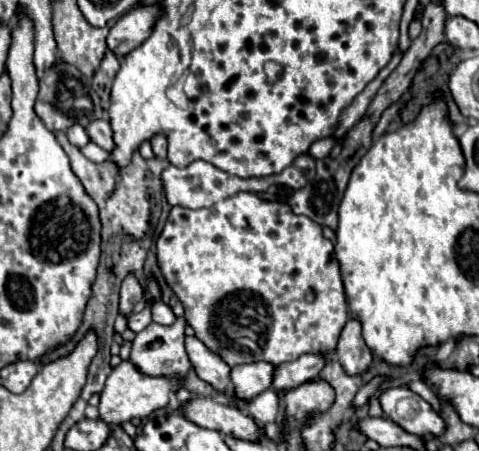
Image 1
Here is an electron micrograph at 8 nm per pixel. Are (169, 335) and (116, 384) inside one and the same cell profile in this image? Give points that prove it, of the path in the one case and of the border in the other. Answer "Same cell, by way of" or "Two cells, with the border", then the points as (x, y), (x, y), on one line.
Two cells, with the border (130, 359), (134, 364), (136, 364), (136, 366), (138, 366), (140, 372), (143, 372), (144, 374), (150, 376), (186, 376)

